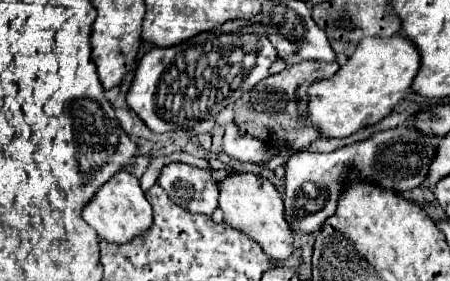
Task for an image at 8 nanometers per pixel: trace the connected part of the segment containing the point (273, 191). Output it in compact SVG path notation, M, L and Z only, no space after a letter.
M237 173L229 175L225 181L219 181L219 189L221 189L219 207L225 215L227 225L255 239L263 247L263 251L275 261L283 261L293 255L295 241L293 241L293 231L285 221L283 197L269 179L253 173Z

